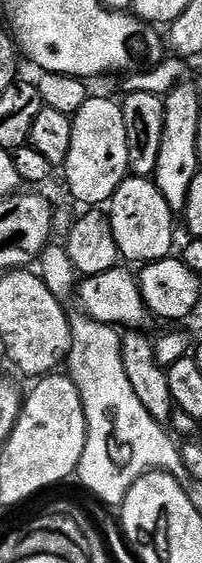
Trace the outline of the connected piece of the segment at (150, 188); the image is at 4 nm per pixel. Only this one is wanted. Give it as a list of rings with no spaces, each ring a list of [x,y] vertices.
[[[132,174],[126,176],[107,205],[107,215],[122,261],[134,260],[137,266],[144,266],[174,255],[173,239],[177,236],[177,228],[179,232],[179,224],[173,221],[176,220],[175,213],[167,206],[167,198],[159,194],[159,186],[152,179]]]

